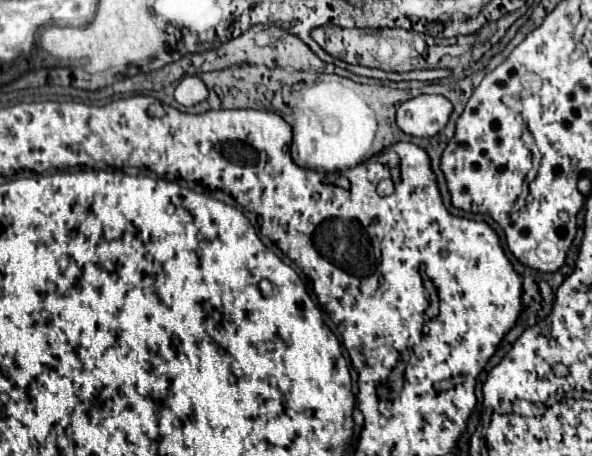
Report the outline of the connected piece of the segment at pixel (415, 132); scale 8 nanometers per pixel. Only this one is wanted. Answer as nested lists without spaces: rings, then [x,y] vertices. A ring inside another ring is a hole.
[[[423,94],[407,100],[397,110],[397,126],[409,136],[435,136],[445,128],[453,104],[445,96]]]

